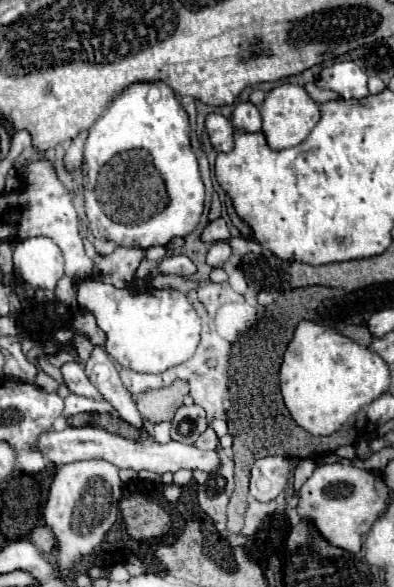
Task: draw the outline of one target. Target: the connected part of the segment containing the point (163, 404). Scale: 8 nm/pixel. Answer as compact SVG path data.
M177 380L167 388L143 392L137 398L137 408L143 418L151 422L173 420L175 410L181 406L183 398L189 394L189 386L185 380Z

